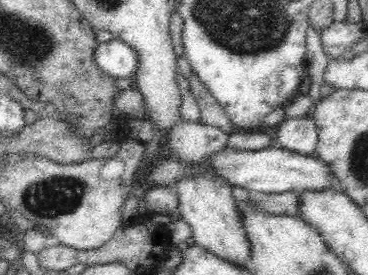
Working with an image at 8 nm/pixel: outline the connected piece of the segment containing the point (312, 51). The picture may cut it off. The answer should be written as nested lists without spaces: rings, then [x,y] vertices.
[[[308,26],[305,38],[305,48],[307,51],[307,54],[305,54],[307,64],[306,70],[310,83],[309,91],[306,93],[315,104],[319,102],[322,97],[320,88],[324,83],[324,71],[328,66],[329,59],[323,52],[319,34],[311,26]]]

